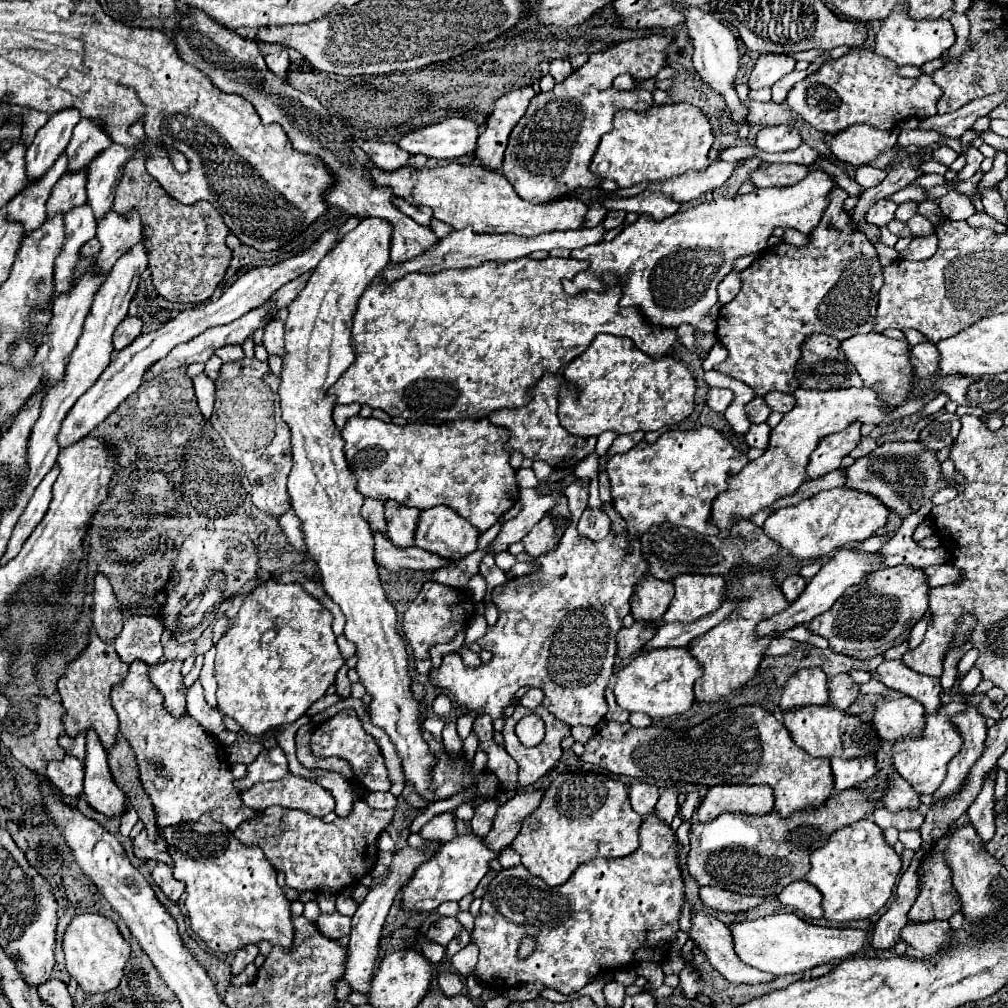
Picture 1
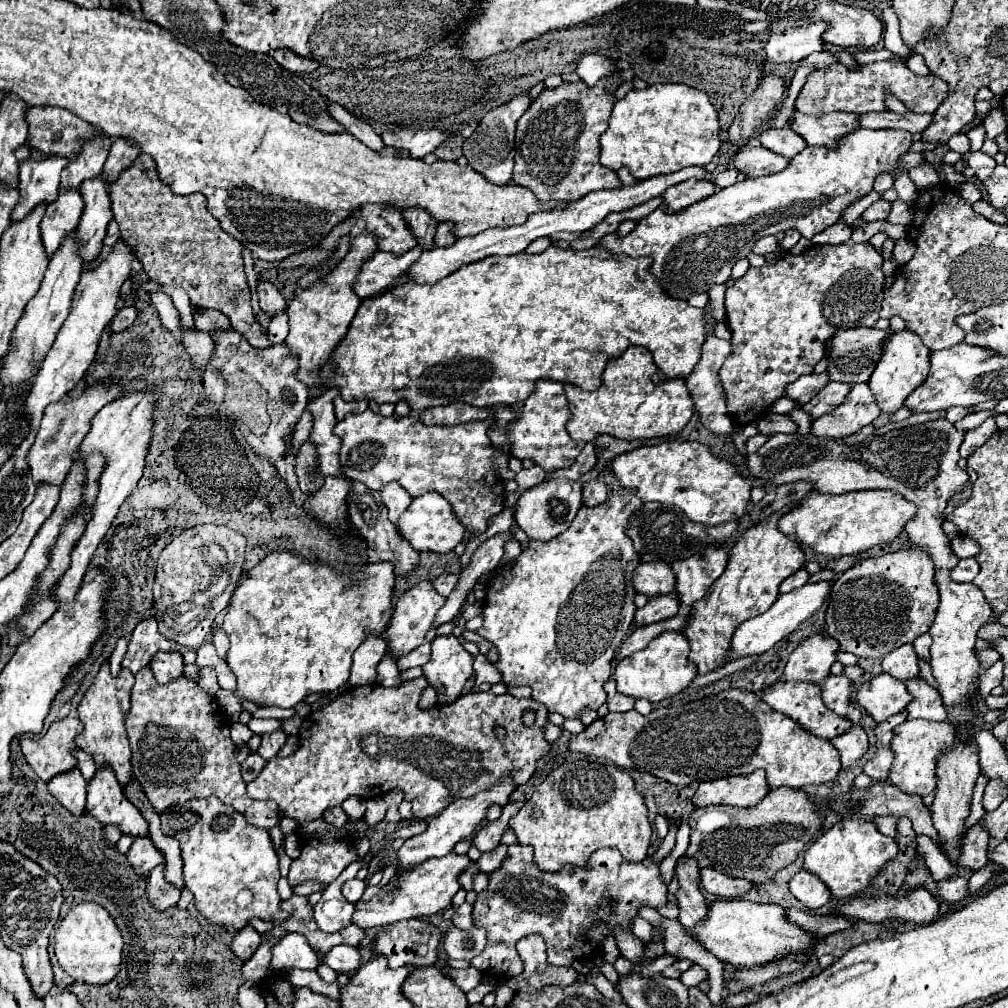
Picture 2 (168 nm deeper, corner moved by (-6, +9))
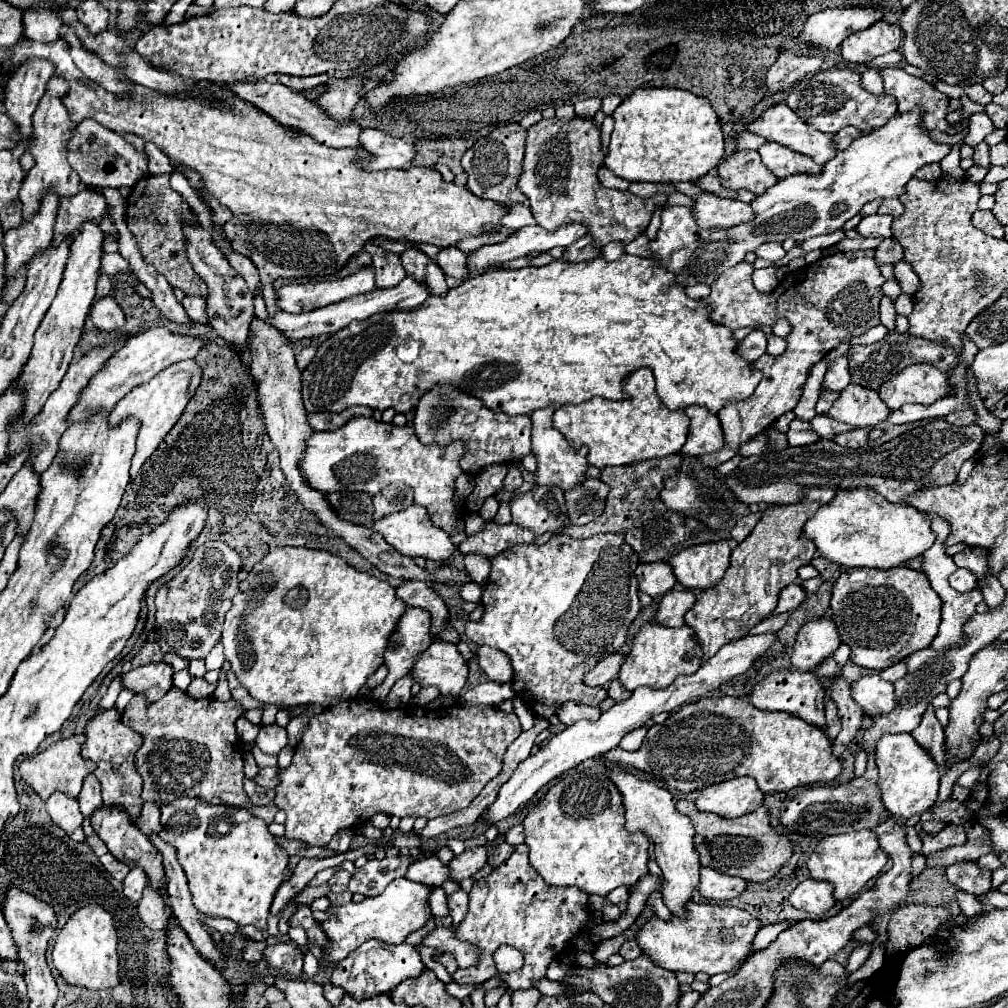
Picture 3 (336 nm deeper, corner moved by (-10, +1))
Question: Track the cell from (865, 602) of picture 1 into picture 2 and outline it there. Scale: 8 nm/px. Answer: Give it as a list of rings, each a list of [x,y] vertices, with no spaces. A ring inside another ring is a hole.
[[[911,548],[871,556],[835,580],[825,618],[827,632],[839,642],[841,652],[851,652],[859,658],[883,658],[893,648],[913,642],[927,632],[937,604],[935,566],[923,550]]]

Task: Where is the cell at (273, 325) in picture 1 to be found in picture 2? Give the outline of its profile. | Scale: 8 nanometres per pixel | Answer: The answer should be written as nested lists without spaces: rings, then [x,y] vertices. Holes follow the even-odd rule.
[[[259,282],[257,284],[257,292],[259,292],[261,310],[267,312],[271,318],[287,310],[287,302],[285,302],[285,298],[281,296],[281,292],[279,292],[279,288],[275,284]]]

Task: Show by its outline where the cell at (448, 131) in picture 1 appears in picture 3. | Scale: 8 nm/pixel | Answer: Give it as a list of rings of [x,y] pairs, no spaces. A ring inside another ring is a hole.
[[[365,128],[359,140],[361,148],[369,154],[359,162],[359,168],[365,170],[387,170],[387,168],[407,168],[415,156],[413,144],[393,138],[375,128]],[[373,154],[373,158],[371,158]]]

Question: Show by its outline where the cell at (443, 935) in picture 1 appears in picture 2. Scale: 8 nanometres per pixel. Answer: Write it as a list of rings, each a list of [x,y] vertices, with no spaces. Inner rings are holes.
[[[399,920],[377,932],[373,948],[387,956],[391,968],[399,966],[431,966],[437,962],[435,948],[443,940],[443,932],[427,920]]]

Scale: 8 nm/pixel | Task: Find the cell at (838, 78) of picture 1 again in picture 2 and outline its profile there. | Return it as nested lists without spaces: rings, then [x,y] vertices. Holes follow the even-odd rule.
[[[889,60],[889,62],[873,62],[873,64],[863,64],[857,70],[849,70],[845,64],[835,62],[829,68],[815,70],[807,76],[795,108],[803,114],[829,114],[835,110],[841,112],[855,112],[855,114],[867,114],[867,112],[885,112],[885,98],[887,94],[893,94],[899,98],[911,112],[927,112],[933,114],[939,104],[947,98],[949,86],[935,74],[927,76],[917,76],[913,74],[903,62],[899,60]]]

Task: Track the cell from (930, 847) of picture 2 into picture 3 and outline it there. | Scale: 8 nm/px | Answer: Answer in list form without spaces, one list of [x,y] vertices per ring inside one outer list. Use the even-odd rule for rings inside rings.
[[[957,891],[955,898],[959,902],[959,906],[961,906],[961,912],[967,918],[977,918],[977,916],[981,916],[985,912],[983,906],[981,906],[981,902],[975,896],[969,896],[969,894],[963,894],[963,892]]]

